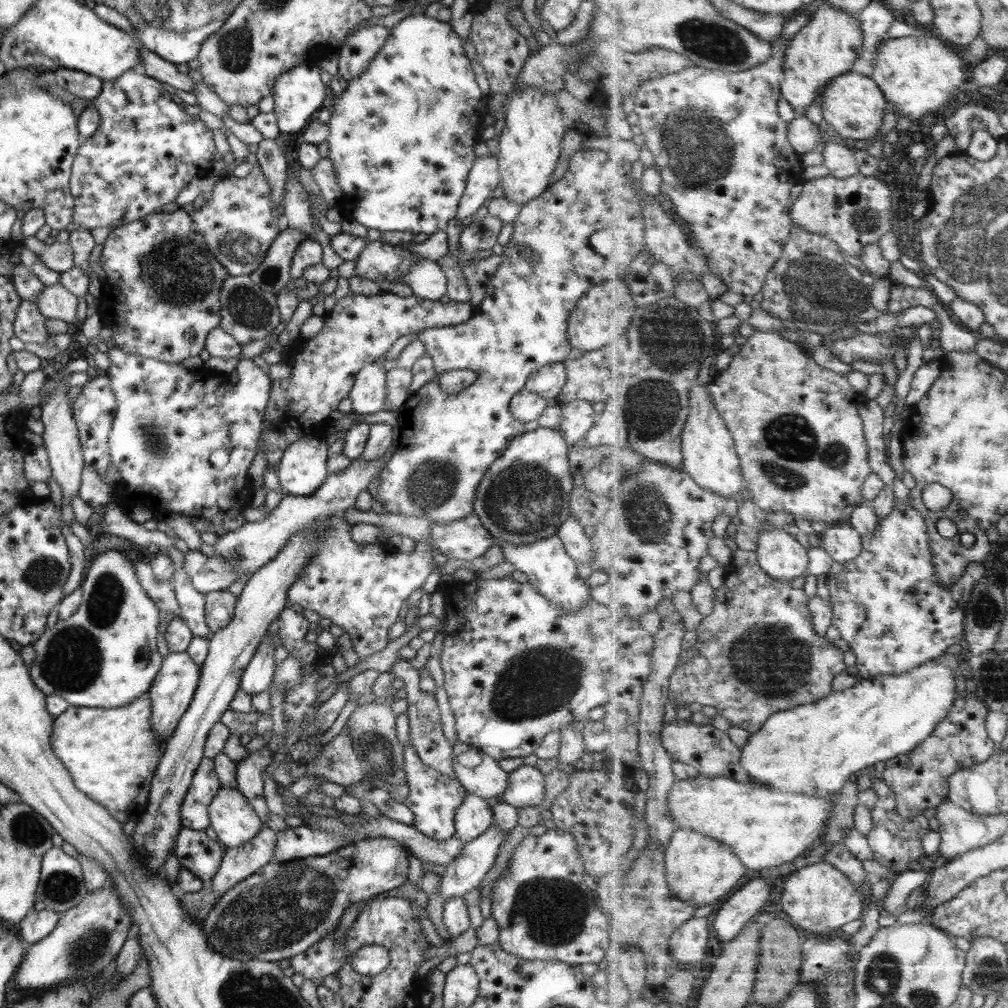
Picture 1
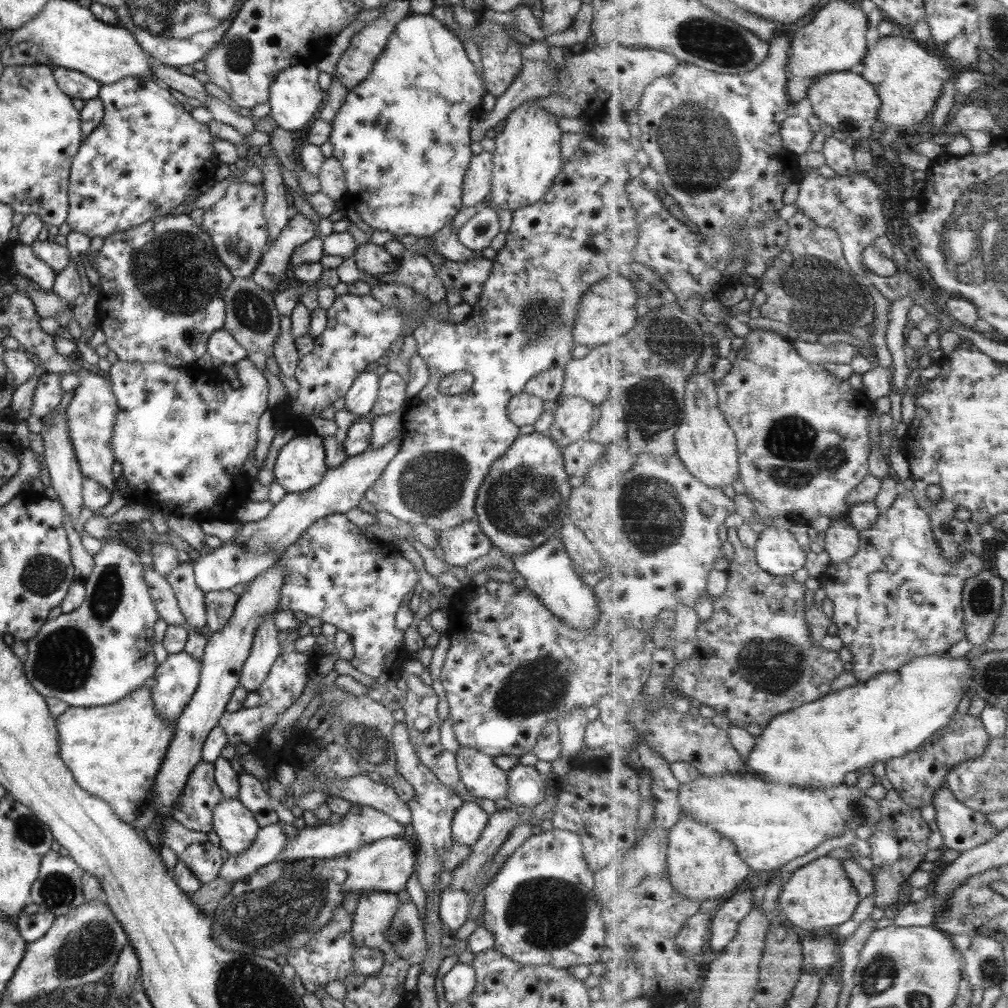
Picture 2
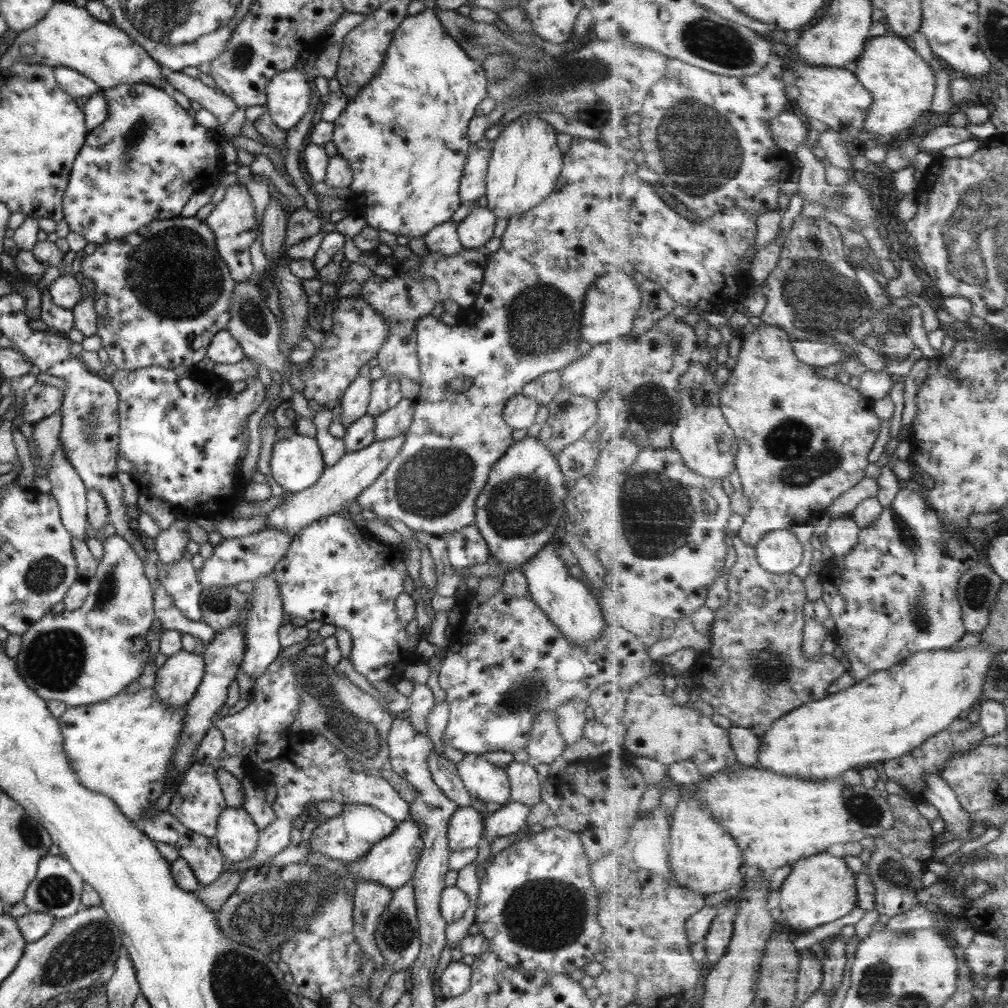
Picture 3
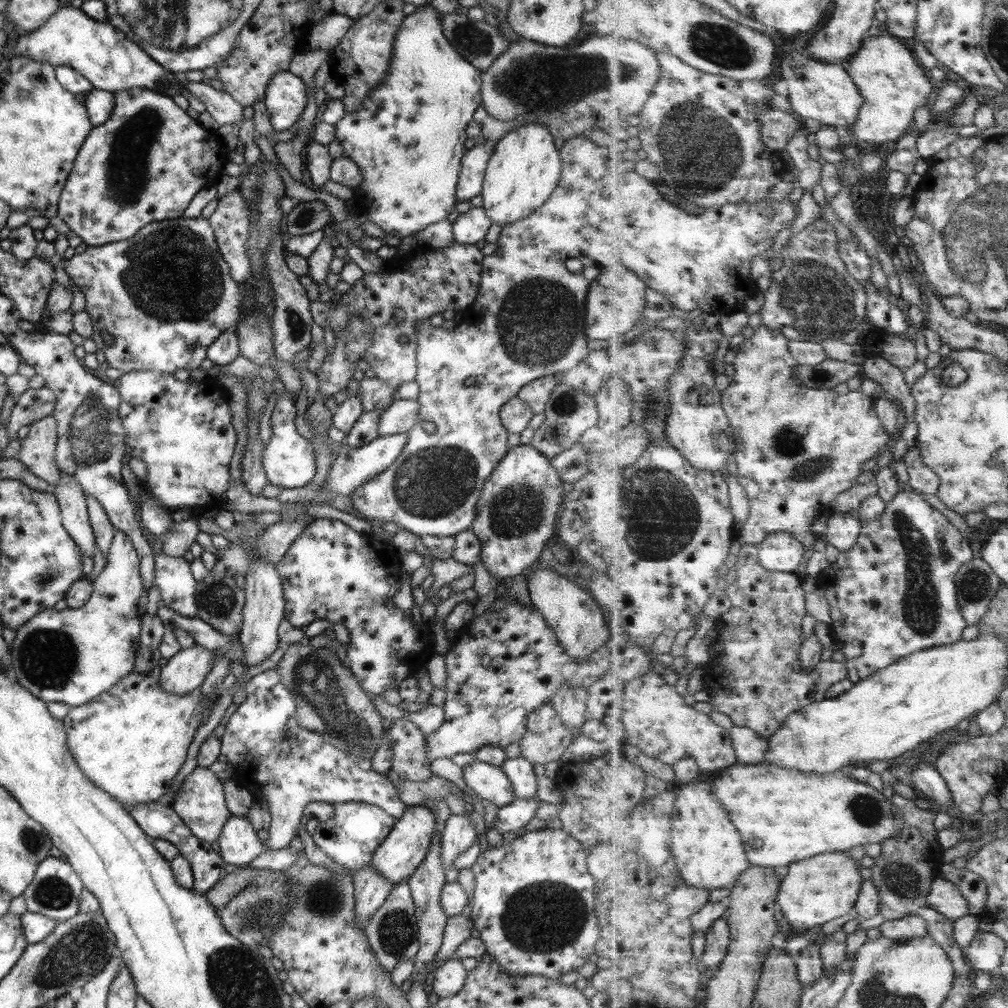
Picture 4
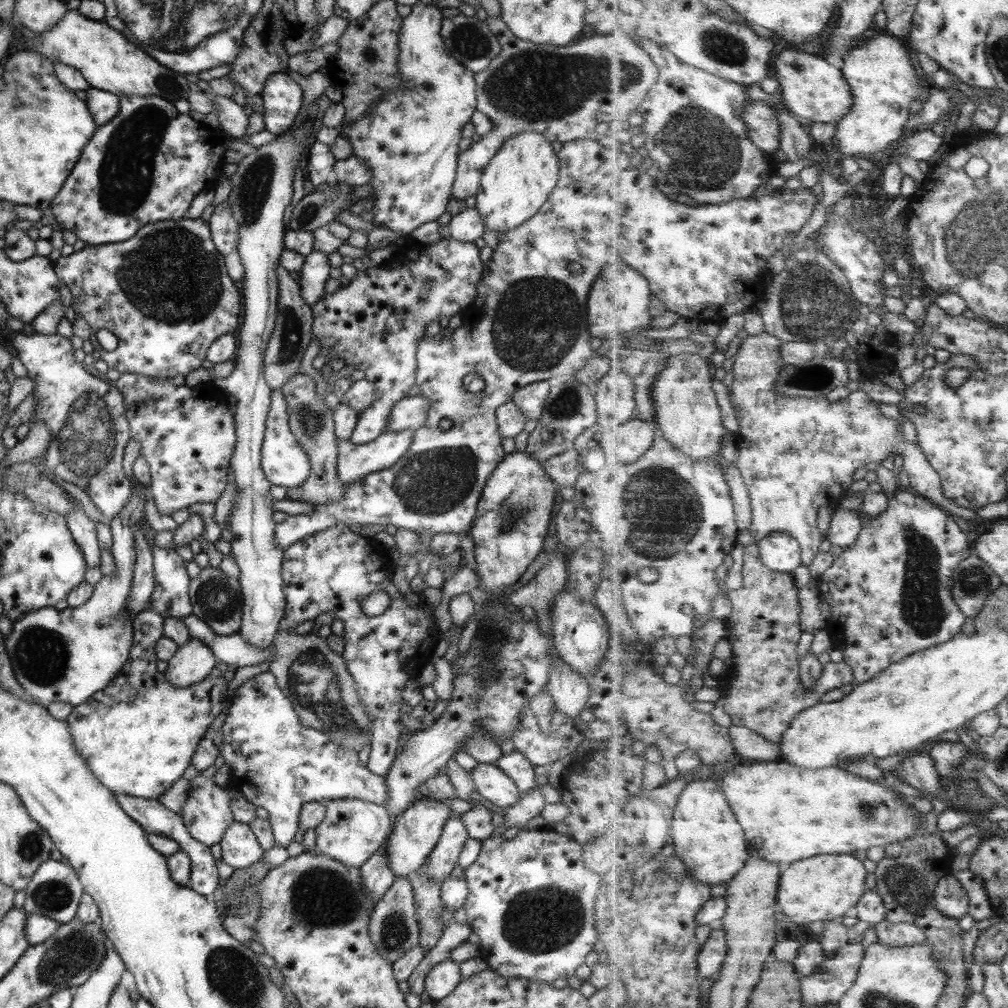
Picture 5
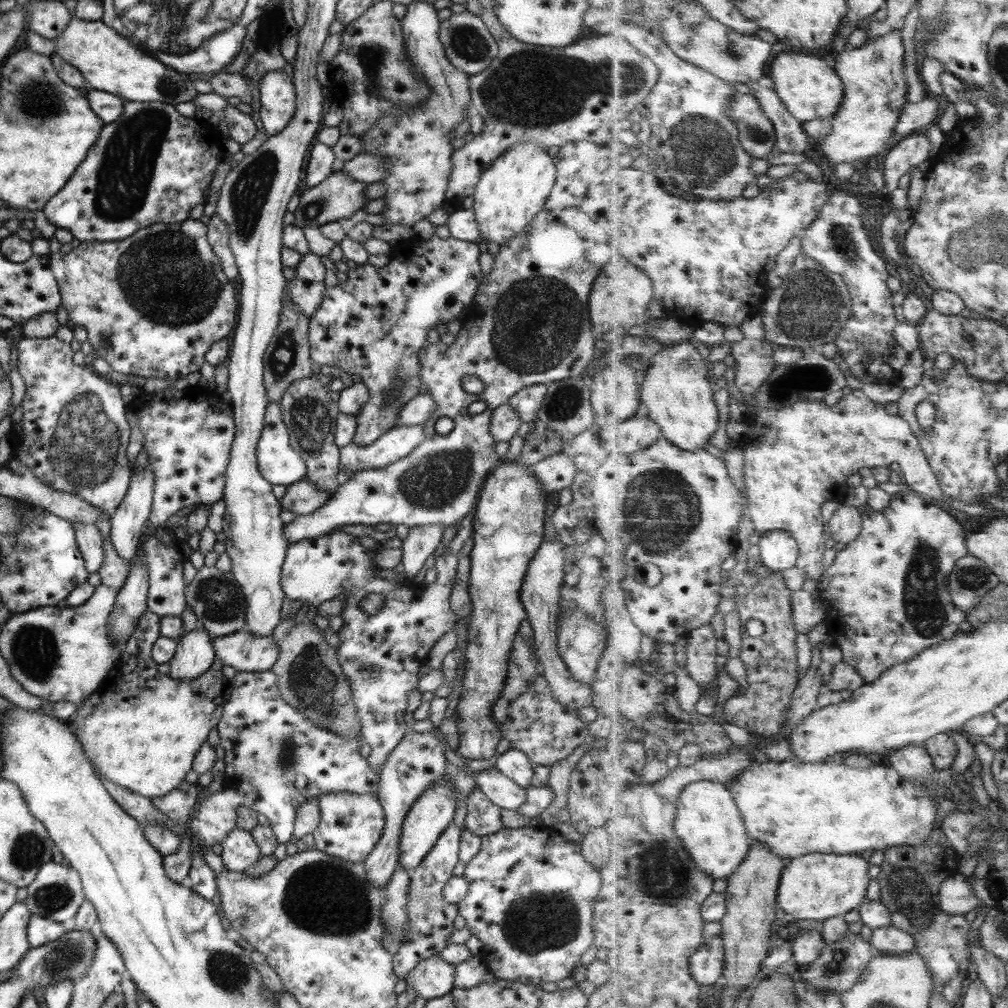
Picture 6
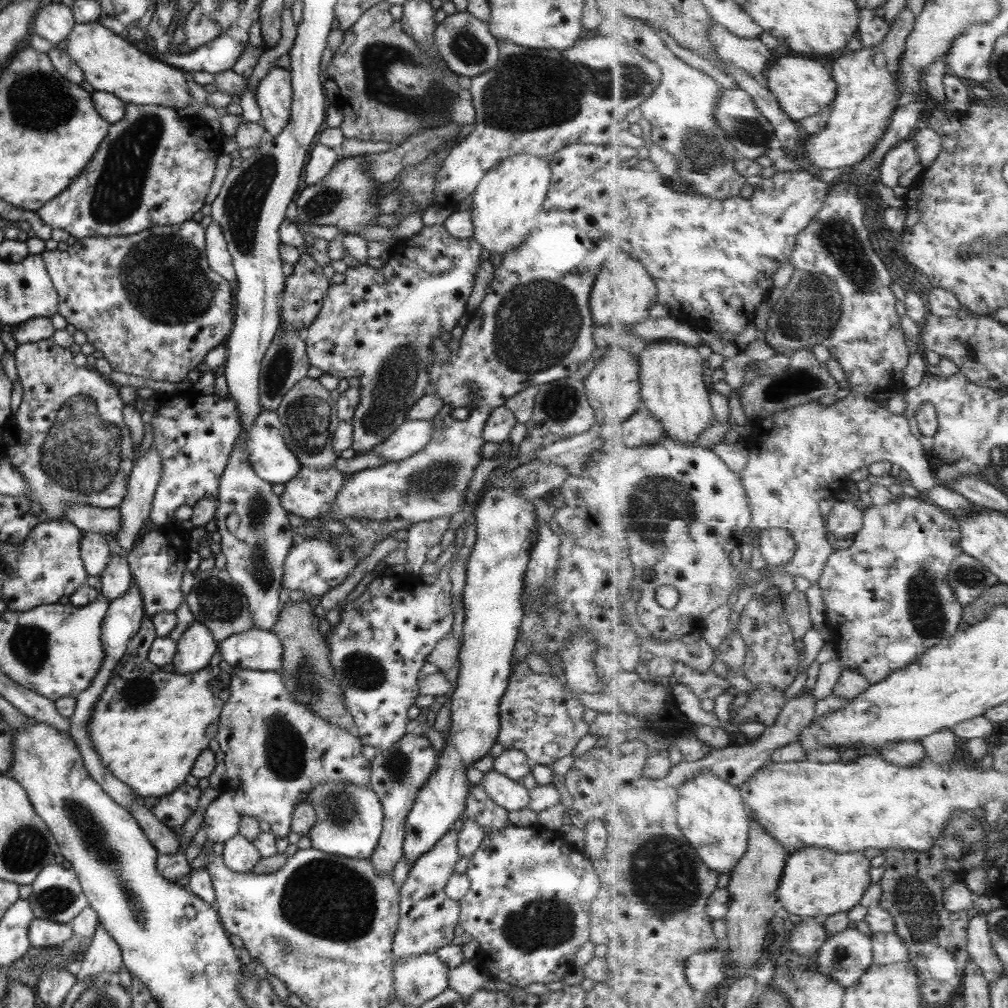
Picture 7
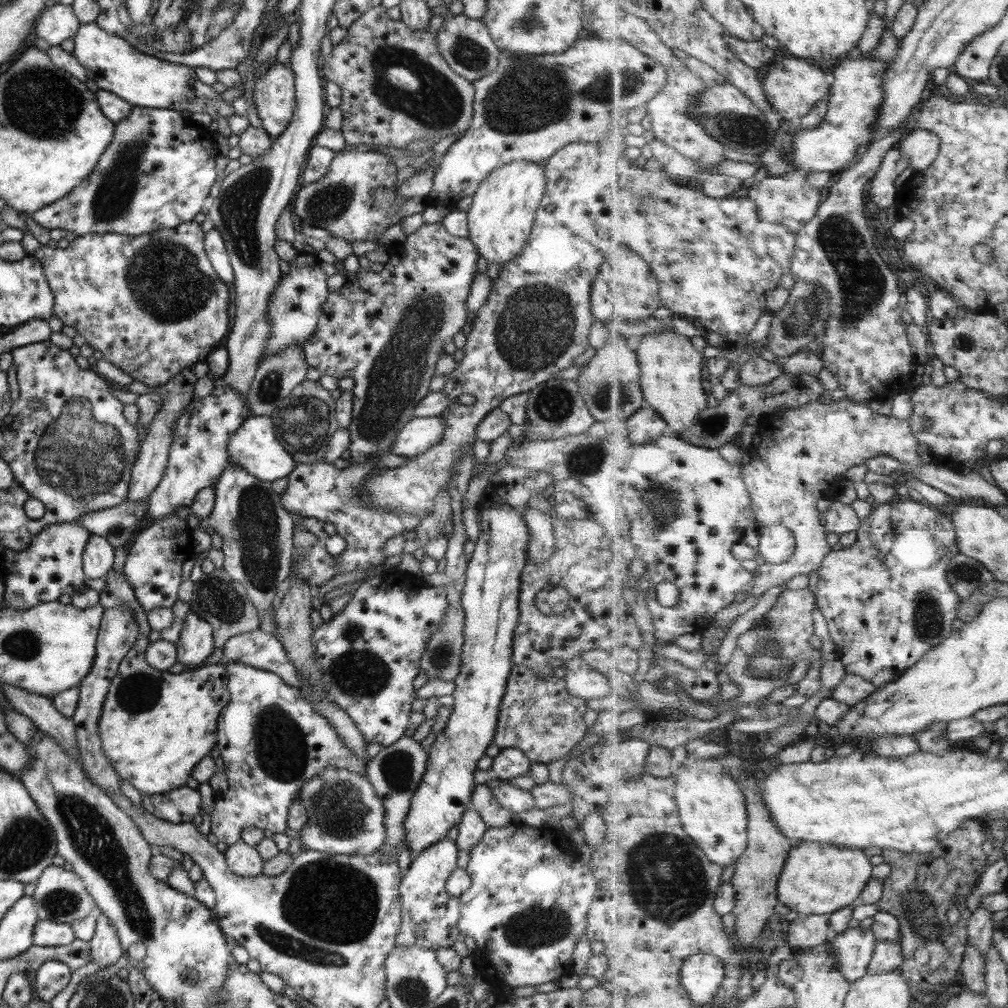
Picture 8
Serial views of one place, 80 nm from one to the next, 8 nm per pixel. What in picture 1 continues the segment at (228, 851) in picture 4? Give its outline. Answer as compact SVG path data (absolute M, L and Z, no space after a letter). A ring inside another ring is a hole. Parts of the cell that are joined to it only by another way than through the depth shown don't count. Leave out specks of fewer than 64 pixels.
M220 786L207 812L218 843L226 849L244 846L262 827L260 818L236 788Z

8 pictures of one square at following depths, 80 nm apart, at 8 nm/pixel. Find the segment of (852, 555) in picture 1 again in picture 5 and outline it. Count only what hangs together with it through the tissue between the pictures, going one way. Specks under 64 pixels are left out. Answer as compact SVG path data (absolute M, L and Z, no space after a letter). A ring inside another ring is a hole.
M843 509L834 510L830 527L826 531L825 538L833 545L842 549L853 547L862 531L863 522L858 510Z

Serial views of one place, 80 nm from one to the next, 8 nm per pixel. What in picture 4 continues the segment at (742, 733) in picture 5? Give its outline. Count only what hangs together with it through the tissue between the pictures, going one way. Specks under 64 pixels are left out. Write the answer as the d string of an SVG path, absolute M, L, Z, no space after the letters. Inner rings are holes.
M733 725L729 728L733 750L739 764L757 764L765 762L765 753L768 753L769 742L746 726Z

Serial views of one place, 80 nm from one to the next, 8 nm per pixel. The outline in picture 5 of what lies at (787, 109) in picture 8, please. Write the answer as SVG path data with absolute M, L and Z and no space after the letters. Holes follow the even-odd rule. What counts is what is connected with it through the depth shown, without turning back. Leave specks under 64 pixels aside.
M782 50L774 61L772 77L779 83L786 108L812 123L838 123L855 103L852 86L841 68L831 66L824 56L804 50Z

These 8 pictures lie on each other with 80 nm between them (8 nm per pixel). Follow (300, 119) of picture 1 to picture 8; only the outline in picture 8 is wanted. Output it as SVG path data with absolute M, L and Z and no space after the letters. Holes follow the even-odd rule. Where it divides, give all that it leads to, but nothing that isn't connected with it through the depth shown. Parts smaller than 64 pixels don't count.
M271 63L263 76L254 79L252 89L255 114L261 121L261 129L272 138L277 138L290 123L295 108L295 87L293 72L289 64Z

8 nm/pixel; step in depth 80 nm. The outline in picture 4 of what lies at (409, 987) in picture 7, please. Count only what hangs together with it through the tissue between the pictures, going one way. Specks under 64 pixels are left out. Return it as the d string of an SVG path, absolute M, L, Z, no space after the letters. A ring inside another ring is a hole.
M448 959L433 972L431 980L433 994L437 997L453 996L455 992L461 990L467 974L459 959Z

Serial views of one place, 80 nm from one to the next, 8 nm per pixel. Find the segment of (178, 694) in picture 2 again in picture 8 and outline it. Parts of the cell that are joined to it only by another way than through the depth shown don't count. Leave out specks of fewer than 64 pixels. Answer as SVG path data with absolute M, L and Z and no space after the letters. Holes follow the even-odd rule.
M187 612L183 618L178 641L174 645L176 662L186 664L187 669L199 667L214 649L211 626L205 620L197 618L193 612Z

